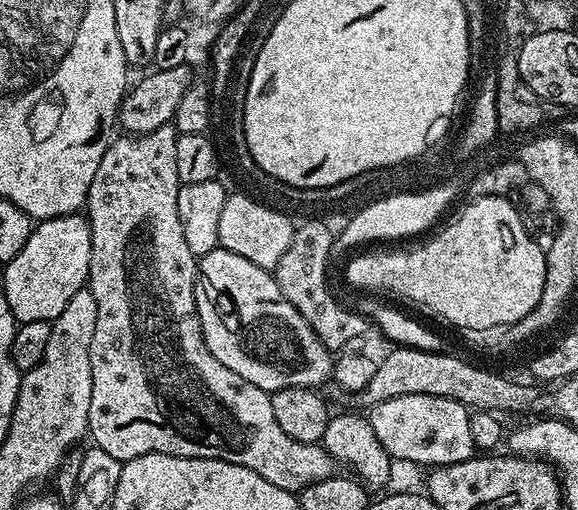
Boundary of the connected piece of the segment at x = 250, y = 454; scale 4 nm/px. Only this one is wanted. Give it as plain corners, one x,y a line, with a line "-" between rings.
167,125
152,133
143,135
123,134
123,139
115,138
100,161
100,169
96,169
96,177
92,177
92,185
88,189
88,197
84,208
85,218
90,221
92,233
92,257
90,258
90,277
88,289
92,297
96,297
96,337
92,337
92,405
88,405
88,435
93,446
104,449
111,457
120,460
135,459
141,455
160,453
161,455
179,455
189,459
219,459
236,465
244,465
244,469
252,469
252,473
260,473
264,481
272,481
272,485
280,485
280,489
299,493
314,482
324,481
336,474
334,458
323,449
321,443
301,443
292,441
280,425
276,425
276,416
272,414
272,401
267,392
256,385
244,381
232,369
220,365
216,357
212,357
212,349
204,341
202,322
196,309
198,289
198,259
184,242
184,229
180,229
180,213
176,213
176,197
178,196
178,174
176,173
176,141
178,132

